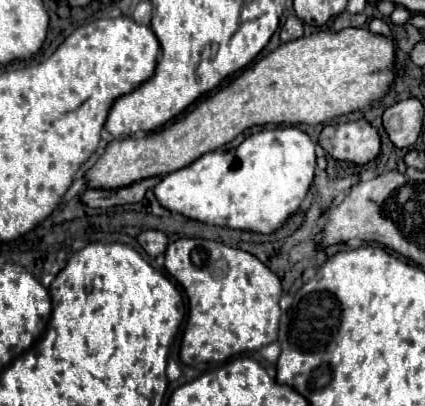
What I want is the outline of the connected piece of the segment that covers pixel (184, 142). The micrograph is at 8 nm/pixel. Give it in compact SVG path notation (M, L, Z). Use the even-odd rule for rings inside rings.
M345 28L341 32L317 32L309 38L299 38L281 44L265 58L251 64L243 70L235 80L231 80L225 88L219 88L213 96L199 102L187 116L173 122L167 128L157 132L149 132L135 138L111 140L99 156L99 160L83 174L89 188L101 190L117 190L123 186L131 186L143 178L165 176L179 168L189 166L197 158L207 152L213 152L233 138L237 138L243 130L257 124L321 124L329 118L349 114L361 110L375 100L383 98L393 86L397 66L391 64L395 60L395 44L385 36L375 36L367 28Z

